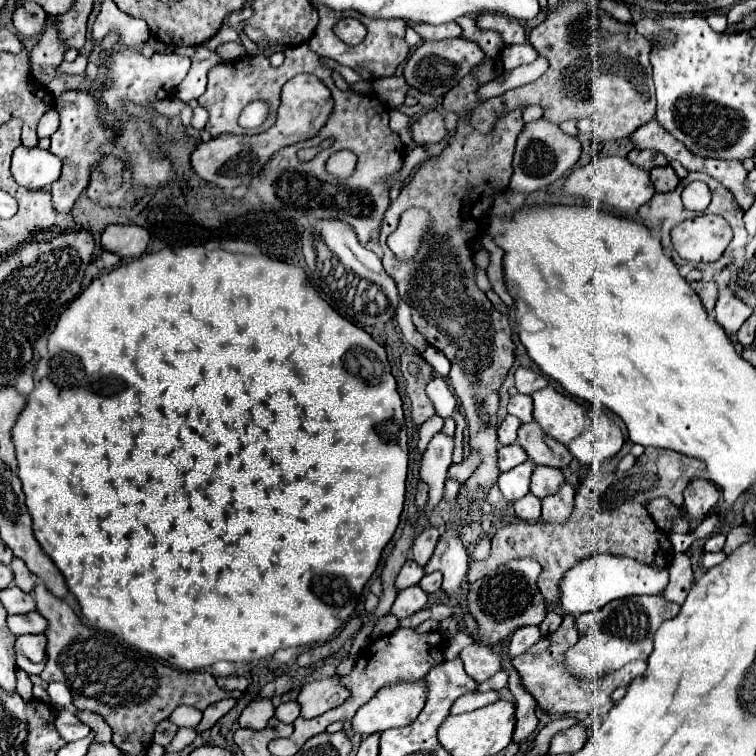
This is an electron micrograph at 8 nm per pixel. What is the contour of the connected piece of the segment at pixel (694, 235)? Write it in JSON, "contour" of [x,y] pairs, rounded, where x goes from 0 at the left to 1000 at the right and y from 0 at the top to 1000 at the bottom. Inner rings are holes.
{"contour":[[[923,286],[905,291],[889,304],[889,323],[907,344],[944,347],[968,317],[968,302],[952,286]]]}

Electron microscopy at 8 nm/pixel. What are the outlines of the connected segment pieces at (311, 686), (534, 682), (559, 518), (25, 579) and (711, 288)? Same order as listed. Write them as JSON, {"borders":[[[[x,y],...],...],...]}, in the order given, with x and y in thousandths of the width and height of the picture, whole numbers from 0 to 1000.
{"borders":[[[[447,894],[413,899],[413,902],[402,905],[394,918],[394,929],[399,934],[397,947],[418,950],[418,947],[455,931],[460,926],[460,921],[463,921],[463,913],[452,905],[452,899]]],[[[746,812],[746,820],[738,828],[738,833],[725,839],[725,844],[728,844],[725,860],[717,862],[717,865],[683,868],[677,873],[677,881],[688,889],[693,907],[709,923],[712,934],[720,942],[725,942],[725,944],[751,944],[751,947],[759,947],[759,944],[767,944],[767,942],[786,942],[786,944],[794,944],[799,950],[804,944],[804,939],[812,934],[807,918],[817,907],[831,907],[841,894],[849,894],[854,889],[854,876],[841,873],[841,876],[833,876],[825,884],[815,886],[815,907],[812,905],[799,905],[796,897],[767,899],[767,897],[757,894],[746,884],[746,865],[751,862],[751,857],[757,857],[762,852],[762,841],[765,841],[765,833],[759,828],[759,815],[757,812]]],[[[743,640],[741,651],[717,661],[717,690],[722,693],[746,693],[751,690],[759,675],[759,646]]],[[[19,738],[16,746],[13,746],[13,751],[16,751],[16,757],[19,757],[19,772],[21,772],[26,780],[42,786],[42,783],[45,783],[45,775],[48,775],[48,762],[34,751],[34,746],[32,746],[26,738]]],[[[921,370],[921,373],[913,373],[915,381],[923,386],[934,413],[942,418],[944,413],[944,402],[950,397],[950,376],[947,373],[931,373],[931,370]]]]}

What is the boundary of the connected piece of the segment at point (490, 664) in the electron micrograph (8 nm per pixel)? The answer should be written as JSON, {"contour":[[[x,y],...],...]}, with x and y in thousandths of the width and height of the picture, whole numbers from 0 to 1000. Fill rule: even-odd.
{"contour":[[[630,849],[616,854],[608,862],[608,870],[614,876],[619,894],[624,894],[632,905],[646,899],[661,886],[661,868],[653,865],[646,854],[632,854]]]}

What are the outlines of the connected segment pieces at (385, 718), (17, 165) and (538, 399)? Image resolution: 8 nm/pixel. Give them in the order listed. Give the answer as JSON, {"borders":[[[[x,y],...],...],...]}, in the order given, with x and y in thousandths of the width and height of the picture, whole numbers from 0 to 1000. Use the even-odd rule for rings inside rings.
{"borders":[[[[529,899],[526,905],[516,905],[505,910],[489,929],[484,929],[466,950],[466,963],[476,968],[479,974],[495,971],[495,968],[508,968],[513,963],[529,963],[534,958],[542,958],[550,952],[550,947],[561,937],[561,926],[566,921],[566,907],[558,899]]],[[[24,193],[16,206],[16,233],[24,246],[37,251],[56,251],[77,238],[82,212],[66,198]]],[[[730,511],[706,519],[704,529],[706,556],[717,563],[717,569],[725,577],[735,579],[743,587],[751,587],[757,579],[762,579],[778,561],[776,542],[772,542],[772,537],[735,519]]]]}

